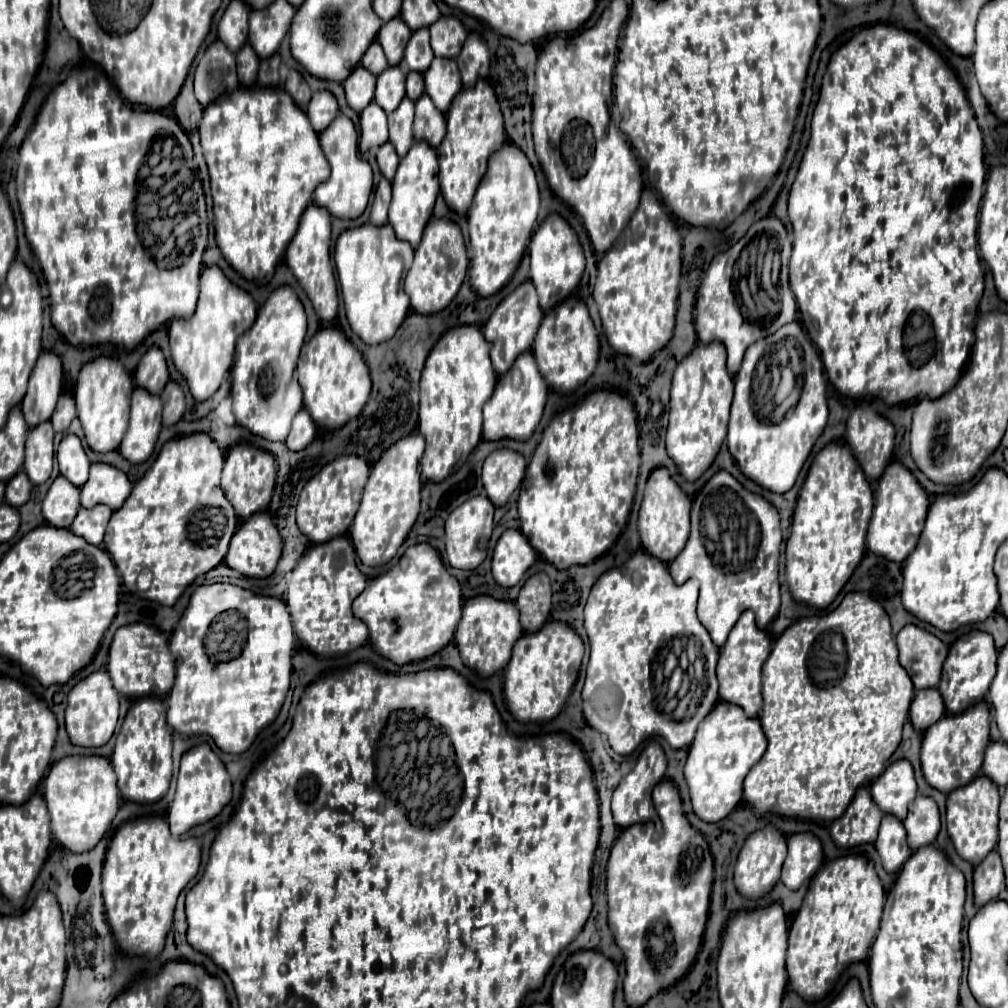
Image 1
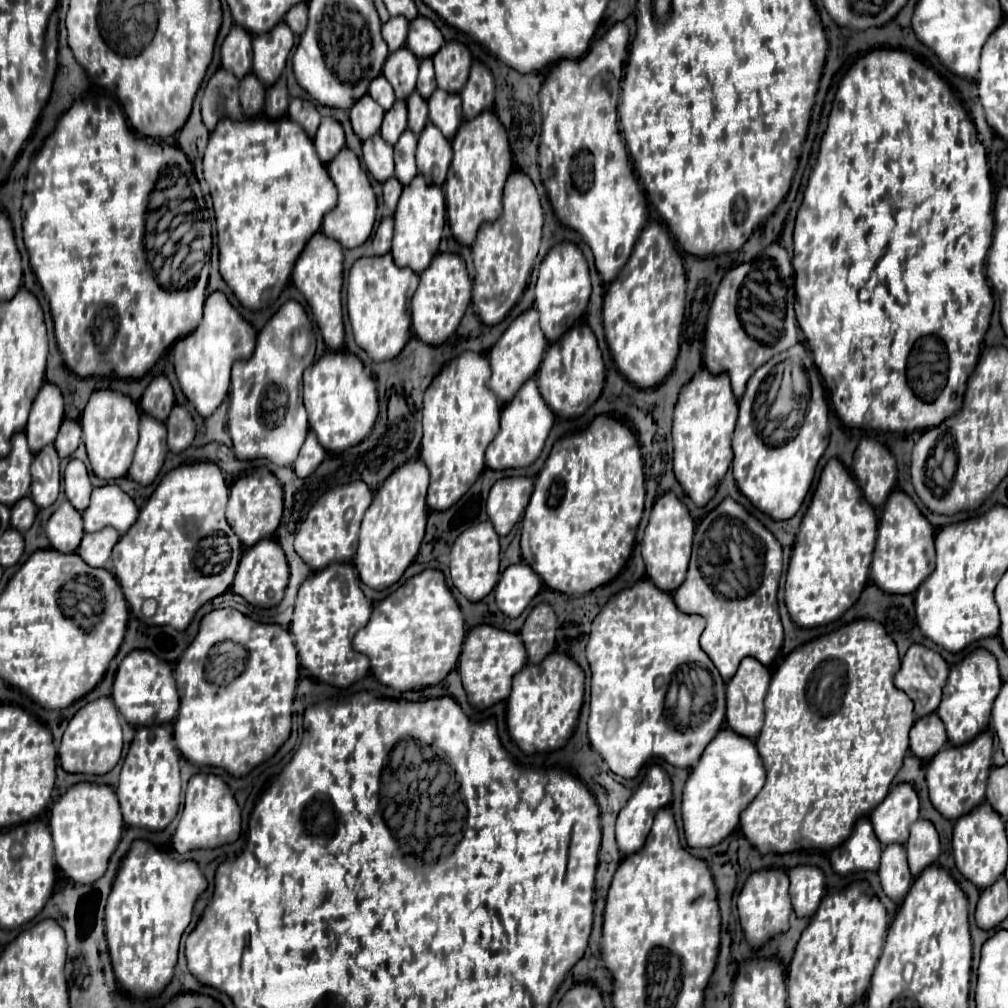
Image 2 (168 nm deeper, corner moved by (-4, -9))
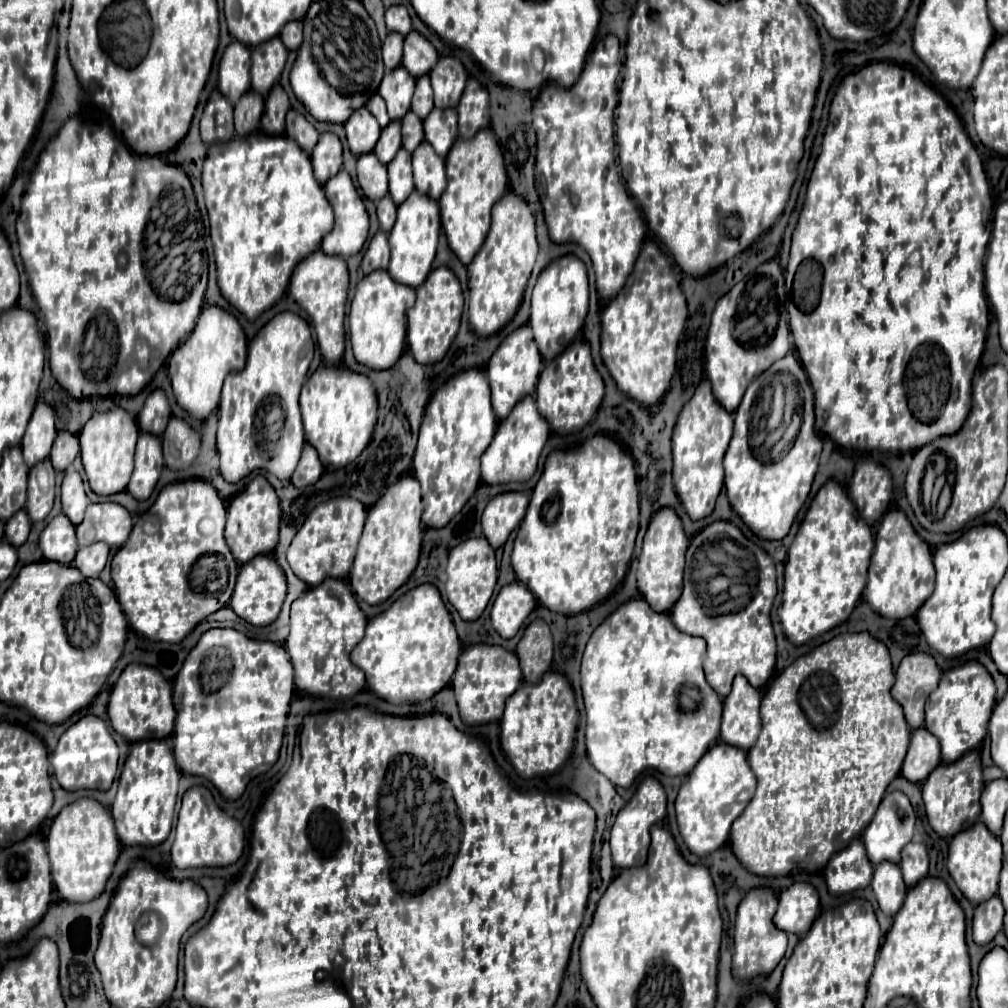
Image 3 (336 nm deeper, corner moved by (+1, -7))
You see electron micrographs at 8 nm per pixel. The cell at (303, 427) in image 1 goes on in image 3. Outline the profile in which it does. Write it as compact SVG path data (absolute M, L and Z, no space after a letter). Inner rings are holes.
M304 443L300 463L298 463L298 467L296 467L290 481L292 481L294 487L306 487L306 485L312 485L314 481L318 481L322 471L324 471L324 467L322 467L322 463L318 459L316 449L310 443Z

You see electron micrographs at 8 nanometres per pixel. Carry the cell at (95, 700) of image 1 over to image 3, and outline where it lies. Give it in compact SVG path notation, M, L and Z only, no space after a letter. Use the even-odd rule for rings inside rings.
M84 715L80 721L70 725L58 745L56 751L50 755L52 771L58 783L68 789L108 789L118 771L118 745L110 735L108 723L98 715Z

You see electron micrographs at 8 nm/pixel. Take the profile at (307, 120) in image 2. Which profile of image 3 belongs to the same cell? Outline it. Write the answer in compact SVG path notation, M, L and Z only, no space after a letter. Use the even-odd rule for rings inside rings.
M290 109L286 115L286 135L292 137L294 141L298 141L298 145L310 155L316 141L318 141L318 131L314 129L314 125L296 109Z

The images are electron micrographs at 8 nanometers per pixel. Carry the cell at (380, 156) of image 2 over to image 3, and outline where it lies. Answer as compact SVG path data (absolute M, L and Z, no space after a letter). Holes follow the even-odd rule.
M374 151L358 157L358 183L370 199L380 199L388 193L388 169Z

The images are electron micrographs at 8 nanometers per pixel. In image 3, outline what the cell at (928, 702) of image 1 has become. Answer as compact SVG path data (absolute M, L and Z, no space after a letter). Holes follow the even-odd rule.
M914 729L910 737L910 747L902 765L902 775L908 781L922 783L926 779L926 773L938 765L940 759L940 741L926 729Z

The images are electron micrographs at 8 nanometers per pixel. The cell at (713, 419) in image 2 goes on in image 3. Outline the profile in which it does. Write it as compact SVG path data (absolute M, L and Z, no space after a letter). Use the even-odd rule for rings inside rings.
M704 379L696 387L692 399L682 407L672 433L672 481L674 489L690 515L690 519L702 519L712 513L716 497L724 483L722 459L732 437L732 413L728 413L710 389L710 381Z

